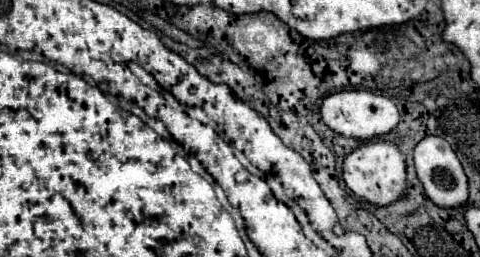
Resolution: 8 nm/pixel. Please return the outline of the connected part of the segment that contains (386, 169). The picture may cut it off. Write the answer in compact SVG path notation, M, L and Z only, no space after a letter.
M371 142L353 150L343 164L343 180L351 192L355 192L365 202L375 206L387 206L397 202L397 198L405 192L405 158L395 144L387 142Z

